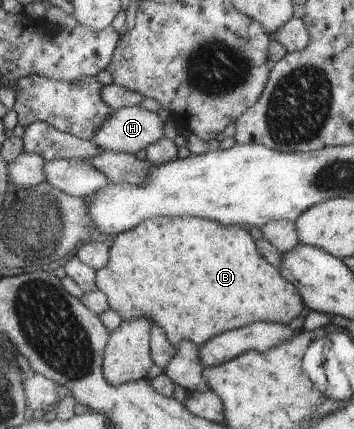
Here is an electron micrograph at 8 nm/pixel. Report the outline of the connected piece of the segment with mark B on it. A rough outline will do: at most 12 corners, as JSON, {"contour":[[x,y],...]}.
{"contour":[[153,217],[95,284],[202,346],[306,305],[245,225]]}

